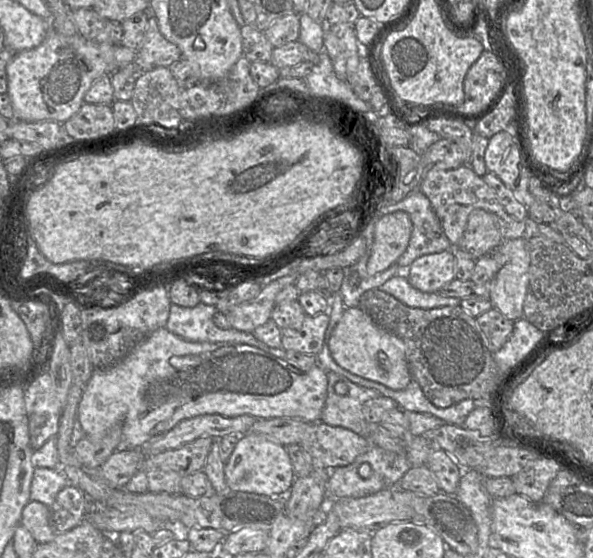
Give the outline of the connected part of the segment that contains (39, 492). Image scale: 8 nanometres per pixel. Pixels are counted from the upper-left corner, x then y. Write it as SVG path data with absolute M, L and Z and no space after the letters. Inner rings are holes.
M36 467L31 482L30 501L53 506L57 494L69 484L62 468Z

